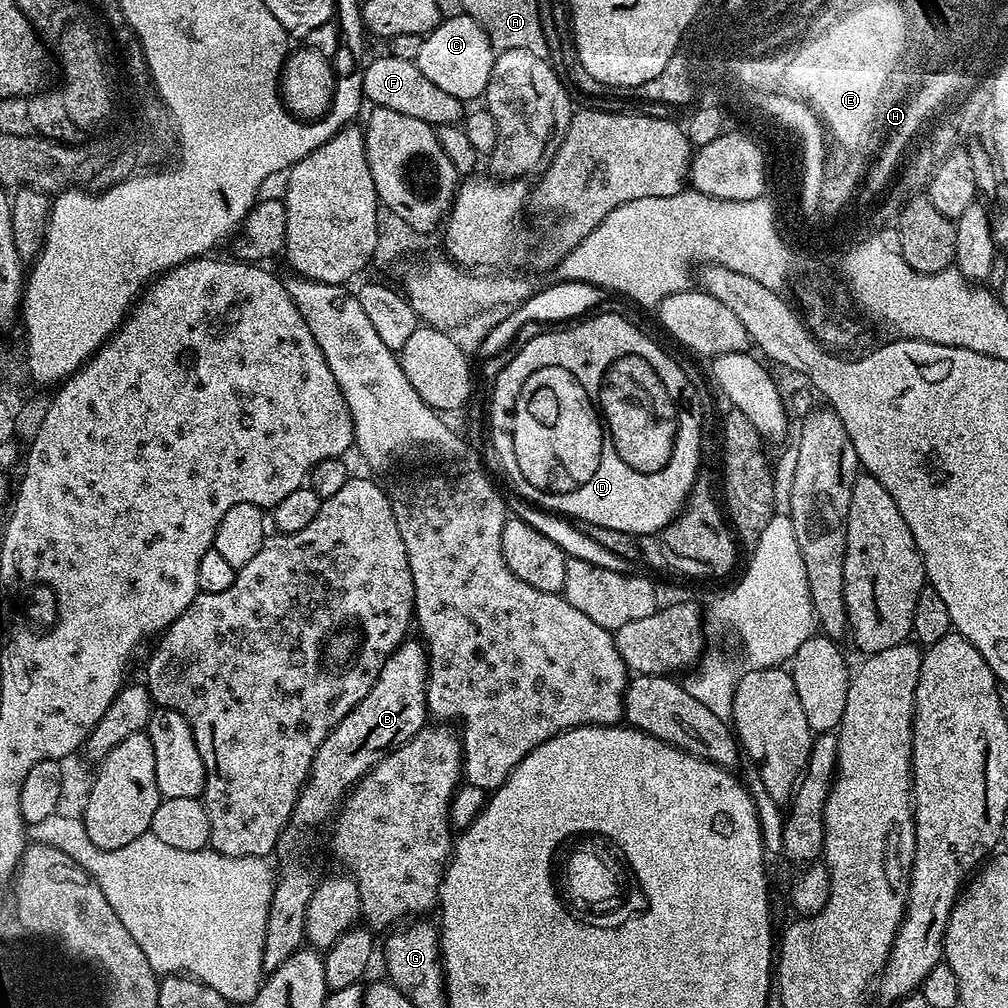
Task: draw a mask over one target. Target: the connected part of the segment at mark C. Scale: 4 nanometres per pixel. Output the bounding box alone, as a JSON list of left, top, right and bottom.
[416,14,497,101]

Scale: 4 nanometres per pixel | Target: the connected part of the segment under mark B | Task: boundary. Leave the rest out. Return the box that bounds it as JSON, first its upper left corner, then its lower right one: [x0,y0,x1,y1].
[262,638,429,973]

